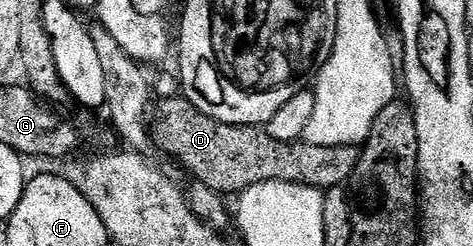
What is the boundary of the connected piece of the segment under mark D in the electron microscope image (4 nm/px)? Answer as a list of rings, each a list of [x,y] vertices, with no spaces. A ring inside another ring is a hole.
[[[183,97],[162,99],[159,106],[151,123],[155,147],[157,143],[158,149],[178,159],[200,186],[210,187],[222,197],[236,196],[260,183],[301,183],[307,189],[345,187],[361,160],[361,151],[347,145],[284,143],[272,139],[268,130],[260,126],[240,127],[215,121],[215,117],[207,117],[207,113],[199,113],[199,109]]]

